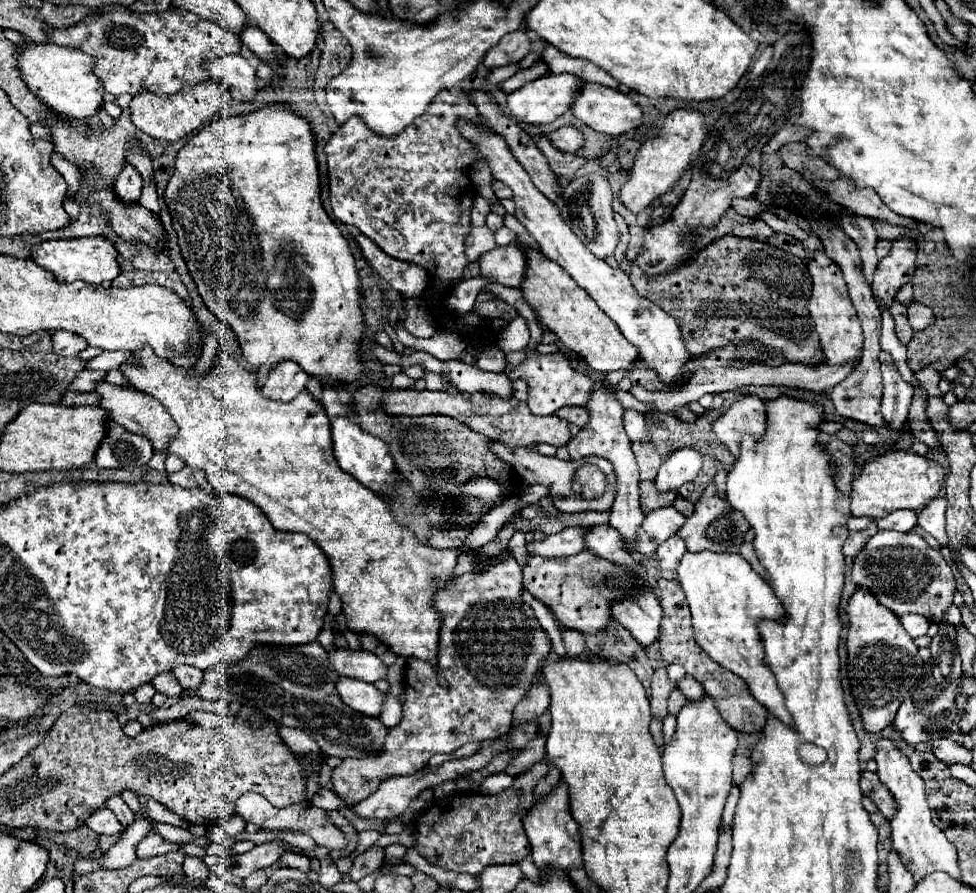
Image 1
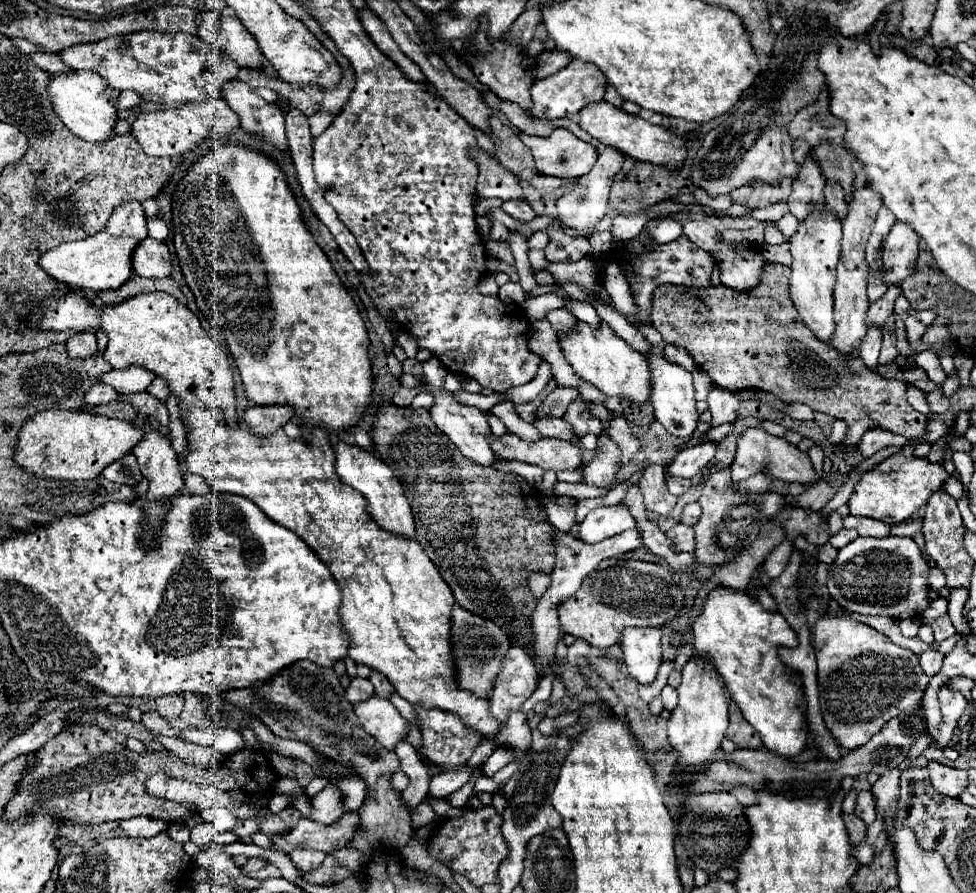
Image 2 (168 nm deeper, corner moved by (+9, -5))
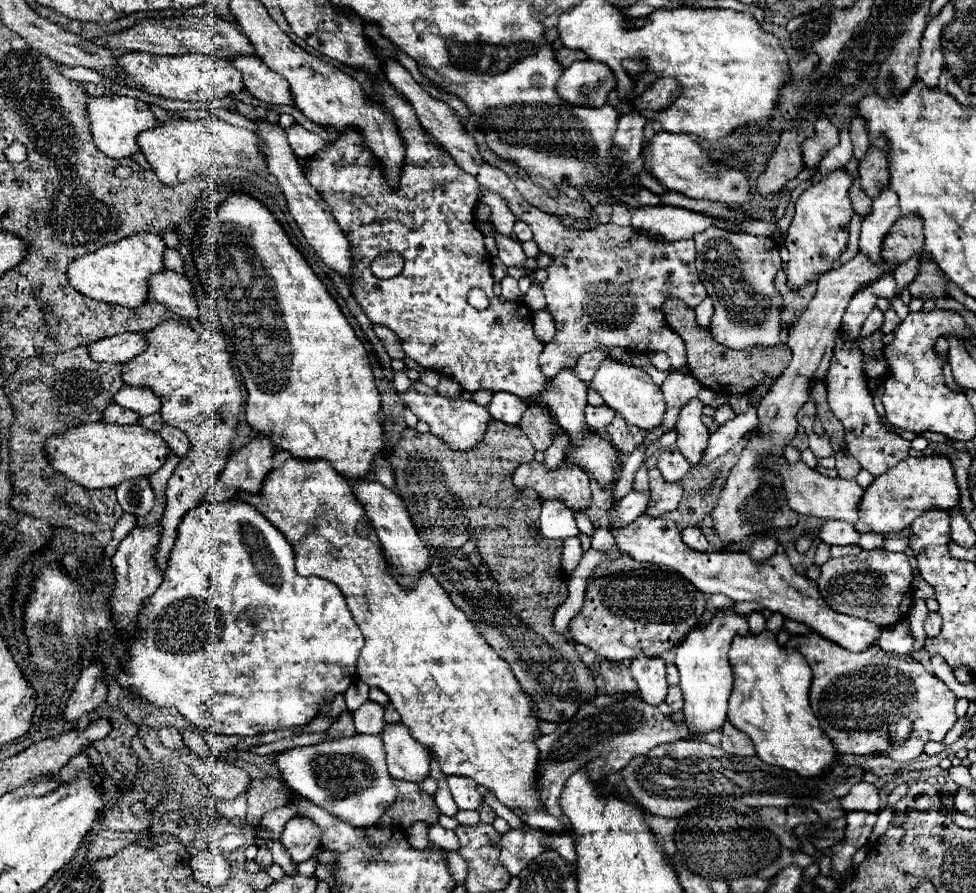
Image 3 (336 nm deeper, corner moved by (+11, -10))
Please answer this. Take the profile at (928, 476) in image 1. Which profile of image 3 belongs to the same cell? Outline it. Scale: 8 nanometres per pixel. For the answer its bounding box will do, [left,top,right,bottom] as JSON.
[854,455,960,533]

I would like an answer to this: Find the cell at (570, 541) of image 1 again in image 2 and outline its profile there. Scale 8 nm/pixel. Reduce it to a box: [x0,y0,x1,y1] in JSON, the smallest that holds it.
[580,504,636,544]

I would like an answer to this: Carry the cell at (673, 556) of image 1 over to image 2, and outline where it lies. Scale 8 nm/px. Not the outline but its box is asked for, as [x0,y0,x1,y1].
[668,524,696,552]

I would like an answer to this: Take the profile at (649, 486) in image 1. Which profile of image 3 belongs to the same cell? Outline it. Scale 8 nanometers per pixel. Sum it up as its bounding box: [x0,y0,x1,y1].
[646,467,682,517]

